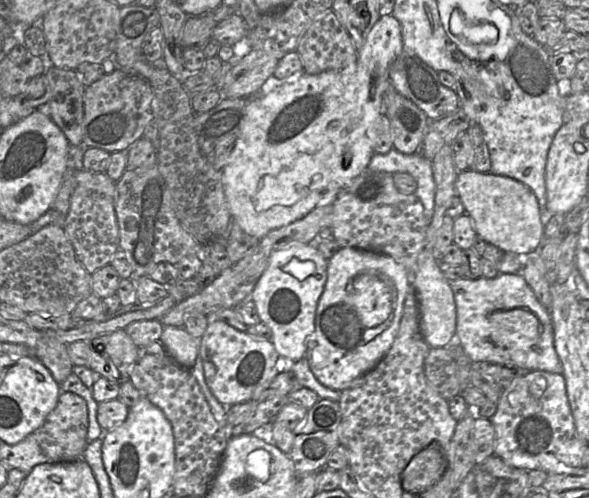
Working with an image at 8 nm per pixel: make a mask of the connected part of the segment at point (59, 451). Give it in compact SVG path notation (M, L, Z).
M61 392L56 407L47 416L43 425L33 433L41 451L51 460L50 462L72 462L82 459L83 452L90 443L87 438L88 426L86 401L75 393Z

